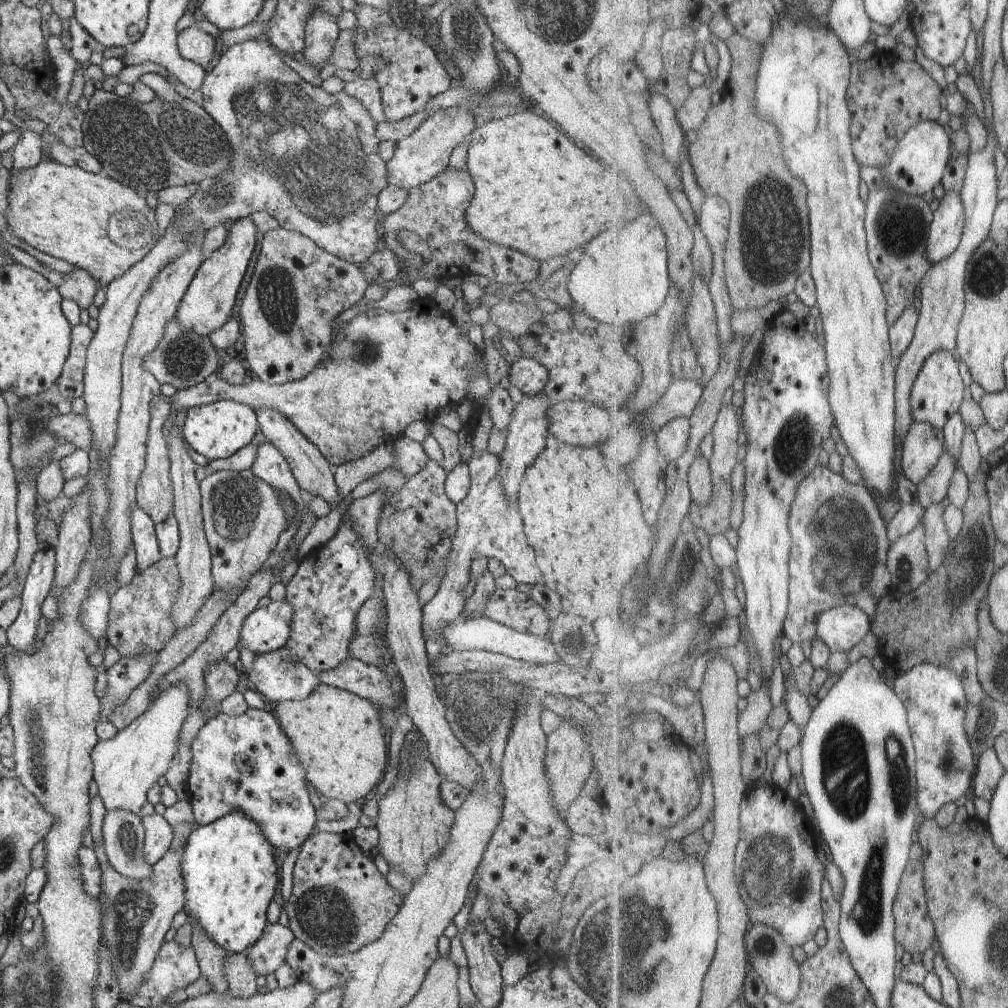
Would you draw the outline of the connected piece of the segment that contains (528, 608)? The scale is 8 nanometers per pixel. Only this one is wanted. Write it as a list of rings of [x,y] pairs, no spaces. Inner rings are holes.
[[[496,588],[488,597],[484,616],[509,626],[519,633],[538,637],[551,630],[552,620],[531,595],[517,589]]]

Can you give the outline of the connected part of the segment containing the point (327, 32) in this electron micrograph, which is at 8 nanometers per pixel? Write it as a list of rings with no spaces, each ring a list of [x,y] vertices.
[[[313,9],[305,26],[305,47],[303,54],[307,66],[321,69],[332,54],[339,37],[336,20],[323,9]]]

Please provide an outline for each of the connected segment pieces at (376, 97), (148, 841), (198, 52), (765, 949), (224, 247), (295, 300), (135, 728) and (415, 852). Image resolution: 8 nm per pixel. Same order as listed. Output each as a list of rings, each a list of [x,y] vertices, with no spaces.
[[[358,77],[352,82],[347,82],[344,91],[360,101],[370,111],[376,122],[387,120],[381,103],[379,82],[374,77],[370,79]]]
[[[153,813],[143,817],[145,828],[145,843],[143,844],[143,855],[147,863],[156,864],[173,841],[173,828],[164,818],[164,815]]]
[[[194,24],[177,34],[177,49],[182,58],[192,60],[205,69],[214,58],[215,39]]]
[[[753,923],[747,934],[752,966],[756,967],[768,983],[770,992],[793,1003],[800,996],[805,979],[803,964],[796,958],[795,946],[787,941],[784,933],[768,923]]]
[[[250,217],[238,219],[228,228],[225,241],[200,265],[175,316],[184,331],[194,330],[201,336],[208,336],[232,318],[230,314],[236,304],[236,294],[254,252],[256,232],[258,228]]]
[[[282,227],[264,233],[256,267],[238,314],[239,326],[242,326],[244,334],[242,358],[251,376],[269,385],[283,385],[299,381],[314,372],[324,357],[324,345],[331,342],[332,320],[364,297],[368,287],[358,266],[326,252],[303,234]]]
[[[180,681],[175,685],[166,687],[154,700],[148,710],[144,711],[134,722],[119,730],[112,738],[98,741],[92,749],[91,759],[93,762],[93,780],[98,785],[100,798],[105,804],[106,810],[126,809],[140,815],[140,808],[148,801],[147,792],[150,787],[157,784],[160,776],[165,776],[171,765],[171,760],[178,752],[178,738],[186,717],[193,711],[189,705],[189,688],[187,681]]]
[[[434,772],[434,776],[397,776],[388,792],[379,796],[379,811],[375,828],[379,832],[376,853],[382,855],[389,868],[398,870],[412,882],[418,881],[427,873],[427,864],[435,859],[450,842],[451,828],[455,821],[455,811],[449,809],[440,798],[440,783],[443,778]]]

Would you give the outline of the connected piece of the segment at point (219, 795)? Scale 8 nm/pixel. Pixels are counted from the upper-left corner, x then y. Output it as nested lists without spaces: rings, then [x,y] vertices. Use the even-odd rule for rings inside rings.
[[[271,706],[264,709],[248,707],[240,716],[228,716],[221,712],[198,731],[191,751],[187,790],[193,806],[193,817],[198,825],[210,824],[230,811],[239,810],[261,826],[273,847],[286,850],[288,854],[304,844],[318,820],[318,812],[310,801],[305,768]]]

